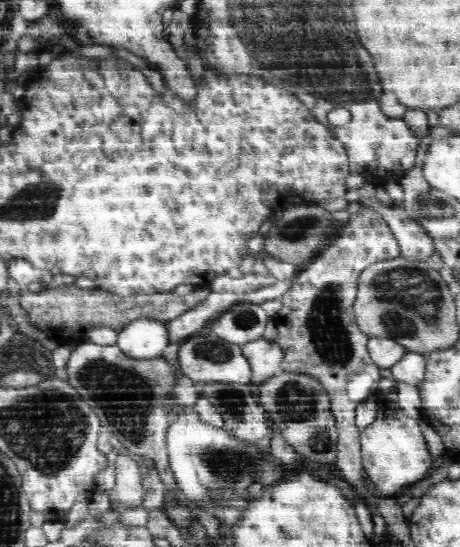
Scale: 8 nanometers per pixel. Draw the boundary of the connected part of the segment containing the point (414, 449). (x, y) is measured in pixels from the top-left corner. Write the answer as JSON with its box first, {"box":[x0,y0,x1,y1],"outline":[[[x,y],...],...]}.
{"box":[360,407,434,497],"outline":[[[400,407],[381,408],[373,424],[360,432],[362,460],[368,479],[384,496],[393,497],[401,490],[426,478],[434,469],[426,438],[417,420],[407,417]]]}

